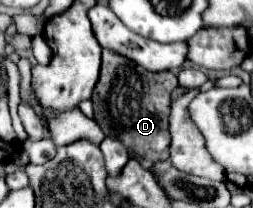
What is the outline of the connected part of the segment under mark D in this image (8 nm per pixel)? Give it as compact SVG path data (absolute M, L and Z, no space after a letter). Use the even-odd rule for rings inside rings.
M102 50L100 80L92 92L94 120L106 136L120 140L136 160L166 160L168 158L168 114L172 94L172 72L146 72L138 64L114 56L110 50ZM152 80L152 96L150 96Z

